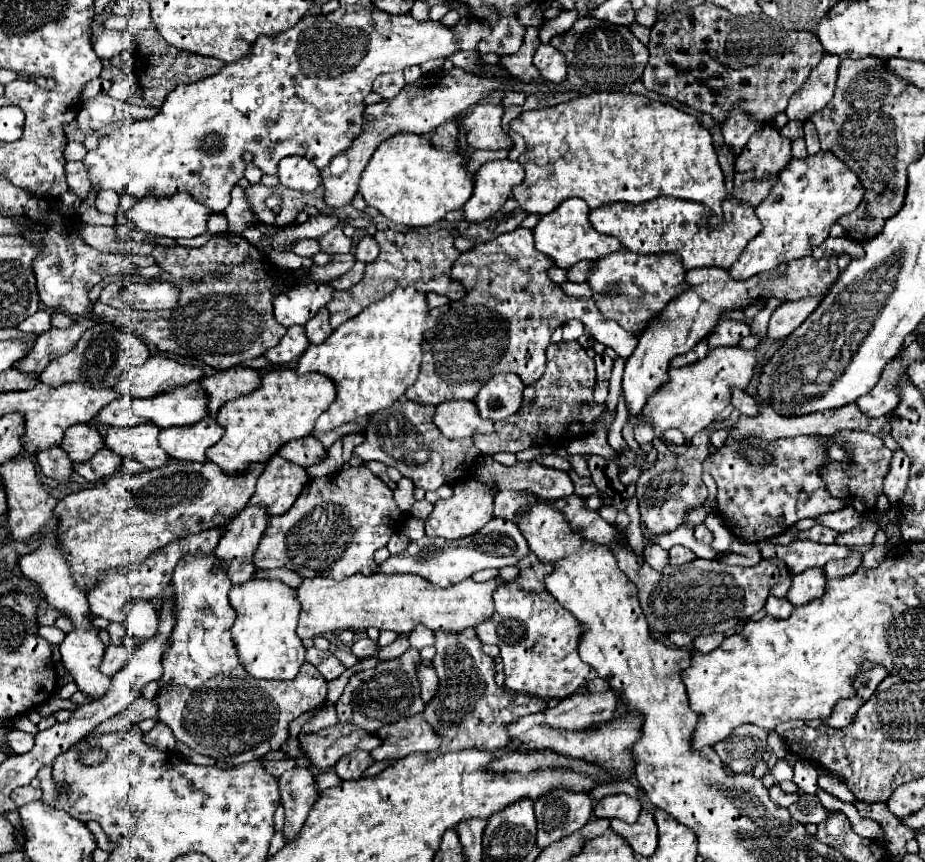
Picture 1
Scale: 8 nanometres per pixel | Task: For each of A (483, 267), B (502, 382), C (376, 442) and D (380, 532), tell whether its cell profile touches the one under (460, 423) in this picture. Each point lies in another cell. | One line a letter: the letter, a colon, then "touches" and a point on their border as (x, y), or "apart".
A: touches (455, 399)
B: touches (481, 415)
C: touches (441, 430)
D: apart

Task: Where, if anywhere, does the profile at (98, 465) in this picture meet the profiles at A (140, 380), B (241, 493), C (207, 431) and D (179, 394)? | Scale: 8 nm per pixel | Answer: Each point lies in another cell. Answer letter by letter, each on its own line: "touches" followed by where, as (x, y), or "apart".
A: apart
B: touches (108, 477)
C: apart
D: apart

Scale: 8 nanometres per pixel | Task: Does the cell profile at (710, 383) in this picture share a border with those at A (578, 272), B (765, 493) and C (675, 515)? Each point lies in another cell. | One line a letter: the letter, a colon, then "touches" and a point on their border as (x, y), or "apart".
A: apart
B: apart
C: touches (695, 433)

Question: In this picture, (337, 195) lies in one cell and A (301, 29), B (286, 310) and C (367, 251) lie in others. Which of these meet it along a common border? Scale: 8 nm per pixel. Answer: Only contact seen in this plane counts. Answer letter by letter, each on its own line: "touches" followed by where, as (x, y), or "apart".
A: touches (351, 141)
B: apart
C: apart

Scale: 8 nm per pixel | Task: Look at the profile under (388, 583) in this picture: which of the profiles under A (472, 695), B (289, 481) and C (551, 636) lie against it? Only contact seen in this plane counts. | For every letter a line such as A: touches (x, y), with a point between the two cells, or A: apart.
A: touches (454, 631)
B: apart
C: touches (492, 605)

